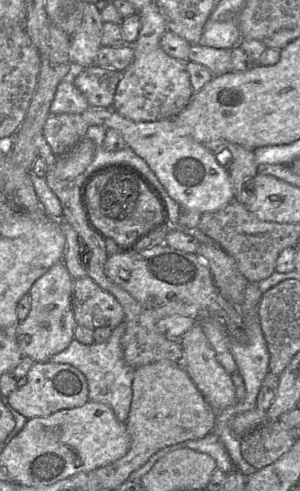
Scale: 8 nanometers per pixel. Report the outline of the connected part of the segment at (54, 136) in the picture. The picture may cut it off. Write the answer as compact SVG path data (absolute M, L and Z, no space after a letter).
M50 113L42 133L52 152L59 157L85 137L87 128L88 124L82 118L82 114Z

